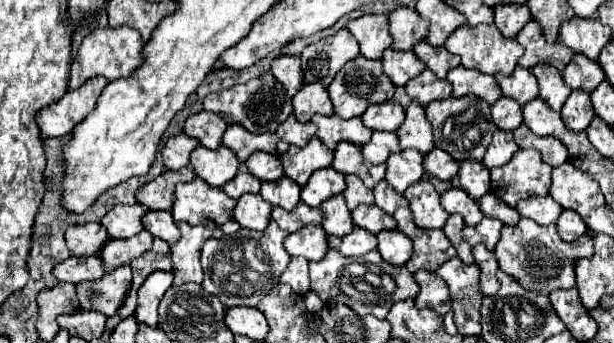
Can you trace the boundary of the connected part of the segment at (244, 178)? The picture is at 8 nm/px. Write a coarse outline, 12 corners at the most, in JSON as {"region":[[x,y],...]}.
{"region":[[240,170],[224,190],[230,198],[246,192],[258,194],[260,182],[256,176]]}

